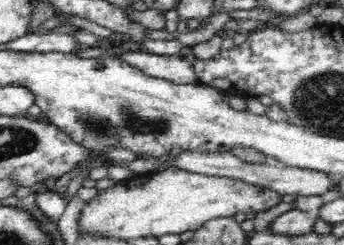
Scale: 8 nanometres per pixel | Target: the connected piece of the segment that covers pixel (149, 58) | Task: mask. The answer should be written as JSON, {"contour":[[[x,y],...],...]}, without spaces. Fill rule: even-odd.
{"contour":[[[133,51],[124,53],[120,57],[134,66],[142,68],[146,75],[158,79],[167,79],[178,85],[196,84],[199,81],[196,68],[190,58]]]}

